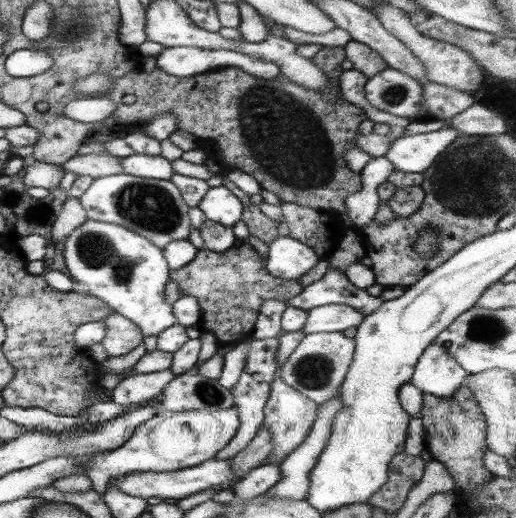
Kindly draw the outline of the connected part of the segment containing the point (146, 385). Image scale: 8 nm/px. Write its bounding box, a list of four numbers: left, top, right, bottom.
[110,369,176,406]

